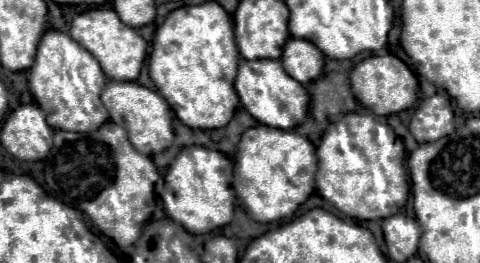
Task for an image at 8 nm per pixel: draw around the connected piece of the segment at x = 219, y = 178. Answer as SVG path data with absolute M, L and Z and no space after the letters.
M186 146L174 158L164 178L165 192L161 196L166 215L182 224L190 234L206 234L232 220L235 208L233 163L216 150L204 146Z

